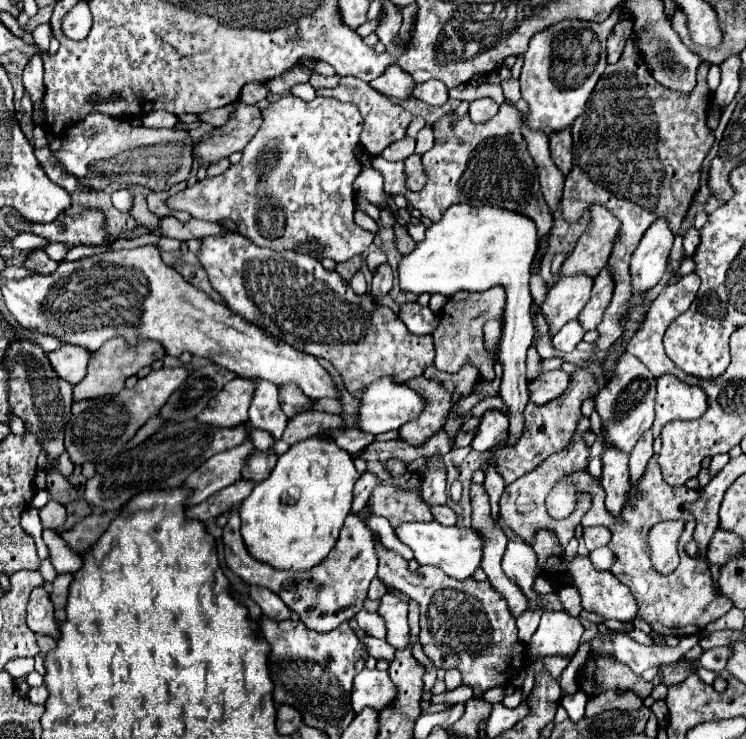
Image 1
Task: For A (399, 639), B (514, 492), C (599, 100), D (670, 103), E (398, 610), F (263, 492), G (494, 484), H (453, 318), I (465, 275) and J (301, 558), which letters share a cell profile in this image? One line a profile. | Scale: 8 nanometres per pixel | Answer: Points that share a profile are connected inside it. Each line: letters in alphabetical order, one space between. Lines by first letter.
A E
B
C D
F J
G
H
I

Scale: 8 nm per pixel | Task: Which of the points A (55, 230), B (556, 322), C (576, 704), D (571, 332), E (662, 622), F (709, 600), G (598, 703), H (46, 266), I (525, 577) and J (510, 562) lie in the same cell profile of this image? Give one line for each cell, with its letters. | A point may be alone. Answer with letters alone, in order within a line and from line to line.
A
B
C
D
E F
G
H
I J

